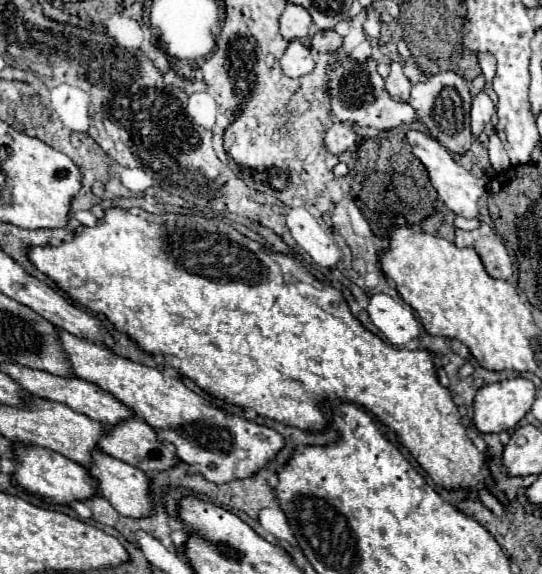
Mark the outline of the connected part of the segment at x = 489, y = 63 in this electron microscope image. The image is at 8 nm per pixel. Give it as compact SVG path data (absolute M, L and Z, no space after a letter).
M477 53L477 61L479 61L481 71L483 71L485 79L487 79L485 91L487 91L487 93L489 93L489 97L493 97L493 101L497 103L497 95L495 95L495 93L493 93L493 89L491 89L491 79L493 79L493 75L495 75L495 61L493 61L493 57L491 57L489 53Z

